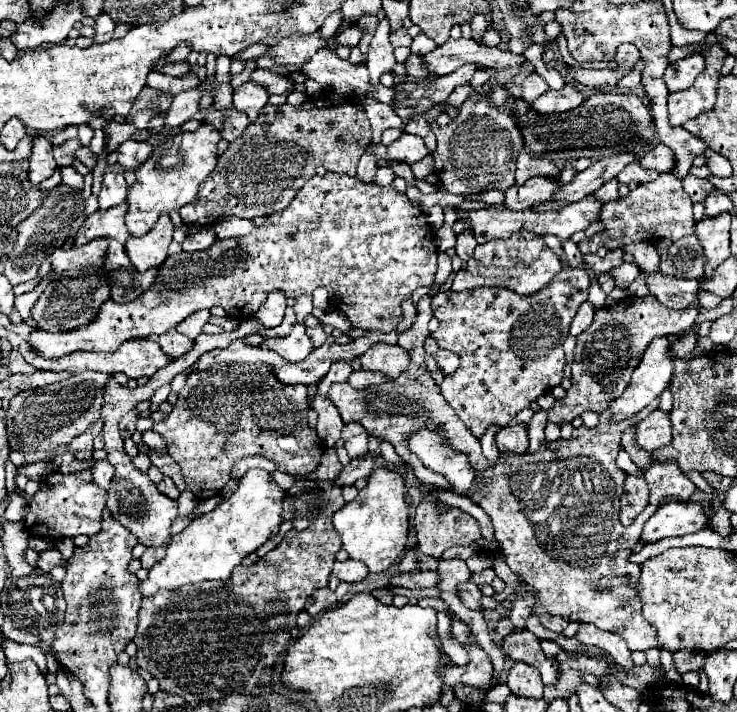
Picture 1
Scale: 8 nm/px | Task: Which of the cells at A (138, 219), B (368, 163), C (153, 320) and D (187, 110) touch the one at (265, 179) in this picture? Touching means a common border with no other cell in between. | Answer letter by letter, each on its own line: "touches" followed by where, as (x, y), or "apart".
A: touches (201, 184)
B: touches (358, 162)
C: touches (293, 197)
D: apart

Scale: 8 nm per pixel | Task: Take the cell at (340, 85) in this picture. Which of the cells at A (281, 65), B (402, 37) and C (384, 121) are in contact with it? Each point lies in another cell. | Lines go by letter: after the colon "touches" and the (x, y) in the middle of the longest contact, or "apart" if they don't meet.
A: touches (312, 56)
B: apart
C: touches (375, 99)

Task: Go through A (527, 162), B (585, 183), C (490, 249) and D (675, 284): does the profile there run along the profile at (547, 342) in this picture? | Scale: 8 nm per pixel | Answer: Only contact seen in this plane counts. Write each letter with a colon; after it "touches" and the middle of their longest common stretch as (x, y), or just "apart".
A: apart
B: apart
C: touches (508, 288)
D: apart

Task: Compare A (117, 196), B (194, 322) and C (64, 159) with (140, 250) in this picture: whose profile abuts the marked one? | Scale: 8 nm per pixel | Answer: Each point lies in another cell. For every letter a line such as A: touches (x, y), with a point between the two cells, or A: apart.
A: apart
B: apart
C: apart

